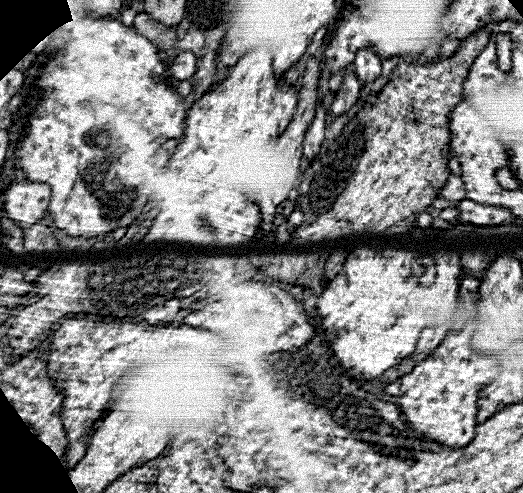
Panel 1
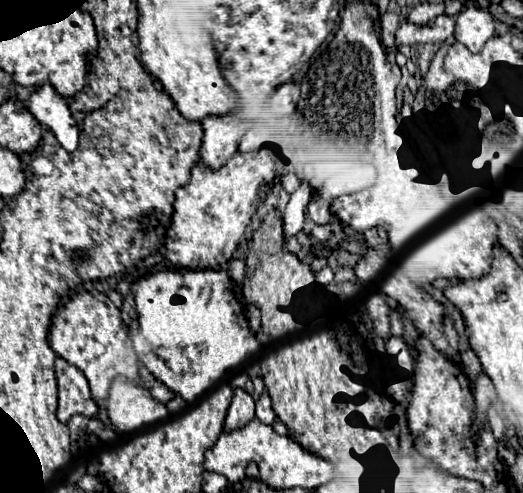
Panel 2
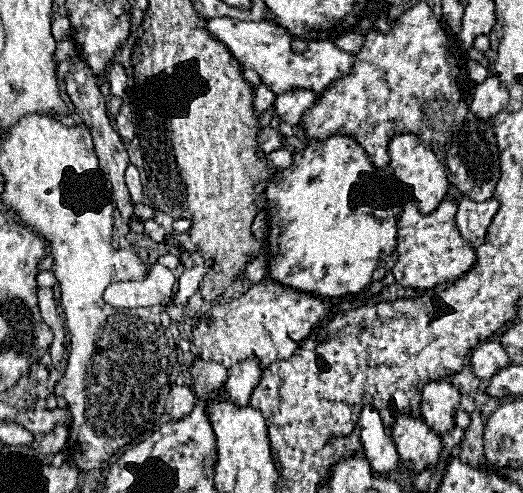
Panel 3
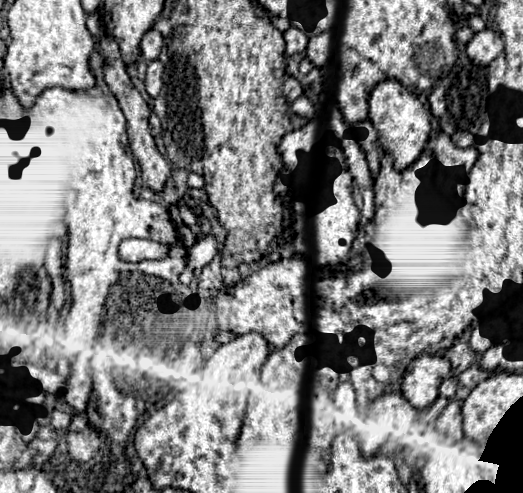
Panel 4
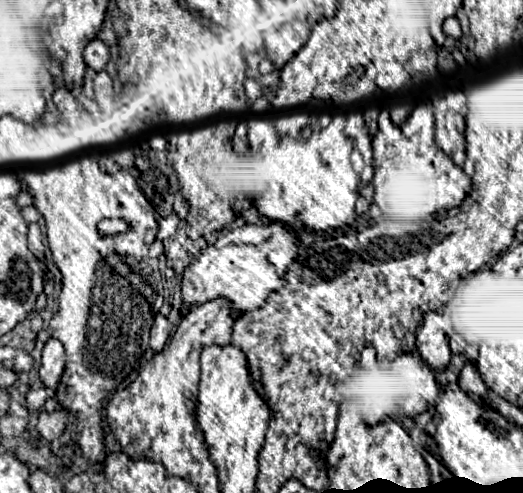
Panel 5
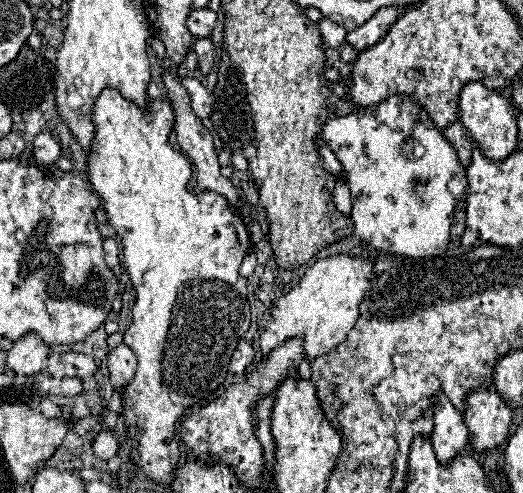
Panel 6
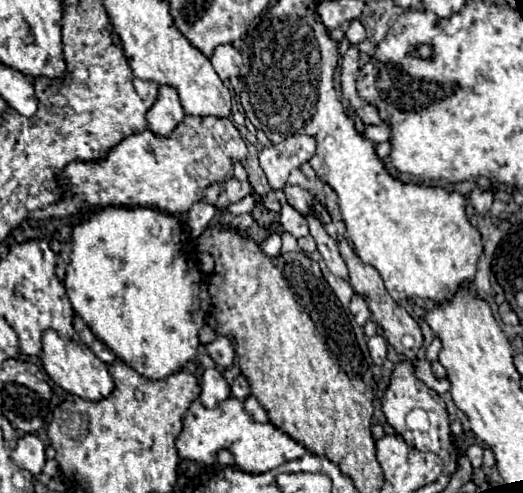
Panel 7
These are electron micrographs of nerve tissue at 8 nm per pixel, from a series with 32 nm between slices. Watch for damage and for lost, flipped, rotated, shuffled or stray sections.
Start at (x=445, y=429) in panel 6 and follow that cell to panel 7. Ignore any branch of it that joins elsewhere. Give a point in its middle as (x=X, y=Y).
(x=16, y=89)

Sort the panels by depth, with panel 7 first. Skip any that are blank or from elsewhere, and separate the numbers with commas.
7, 3, 2, 4, 5, 1, 6

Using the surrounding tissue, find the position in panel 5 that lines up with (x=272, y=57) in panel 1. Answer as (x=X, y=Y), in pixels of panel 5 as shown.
(x=22, y=122)

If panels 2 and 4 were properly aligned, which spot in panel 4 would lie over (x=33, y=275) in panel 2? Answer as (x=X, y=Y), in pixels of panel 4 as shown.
(x=458, y=282)

